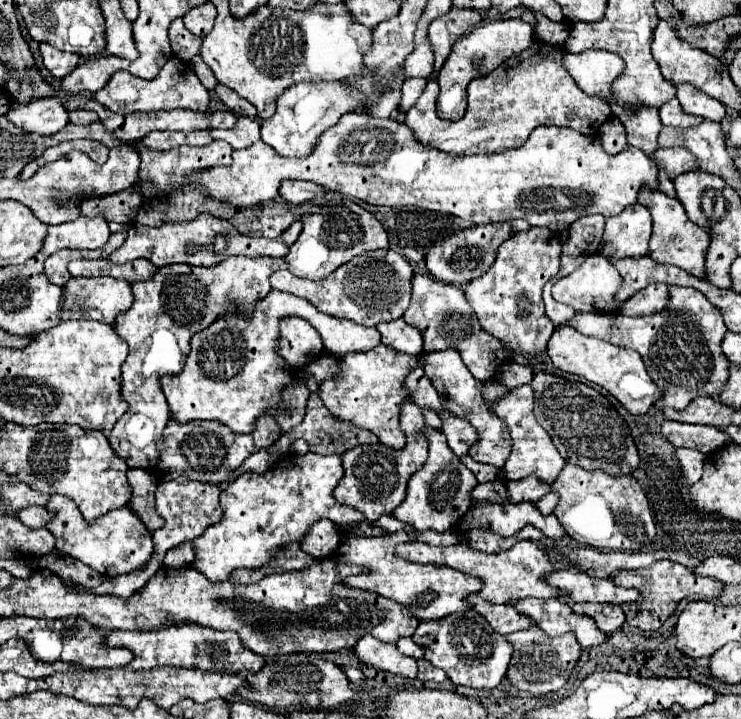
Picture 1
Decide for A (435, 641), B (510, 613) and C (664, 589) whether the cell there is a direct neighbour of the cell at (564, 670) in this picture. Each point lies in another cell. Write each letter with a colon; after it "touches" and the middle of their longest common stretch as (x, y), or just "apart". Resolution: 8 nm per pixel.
A: touches (511, 654)
B: touches (519, 630)
C: apart

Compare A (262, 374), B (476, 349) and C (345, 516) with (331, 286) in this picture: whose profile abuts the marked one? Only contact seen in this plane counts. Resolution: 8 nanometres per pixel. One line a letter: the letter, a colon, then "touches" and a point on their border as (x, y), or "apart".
A: touches (321, 310)
B: touches (410, 295)
C: apart

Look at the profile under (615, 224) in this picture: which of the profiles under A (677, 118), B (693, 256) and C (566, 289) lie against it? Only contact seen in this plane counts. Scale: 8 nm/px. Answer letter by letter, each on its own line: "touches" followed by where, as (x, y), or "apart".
A: apart
B: touches (651, 224)
C: touches (603, 256)

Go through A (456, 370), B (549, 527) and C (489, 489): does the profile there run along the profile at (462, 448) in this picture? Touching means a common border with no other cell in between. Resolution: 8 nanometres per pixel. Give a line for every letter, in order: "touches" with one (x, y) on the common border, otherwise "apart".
A: touches (469, 425)
B: apart
C: apart

